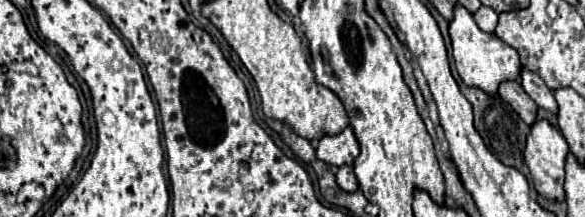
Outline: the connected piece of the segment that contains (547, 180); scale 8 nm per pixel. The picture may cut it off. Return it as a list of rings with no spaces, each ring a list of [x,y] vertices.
[[[536,120],[526,138],[524,160],[530,168],[534,188],[548,200],[564,200],[564,160],[568,144],[564,136],[548,124],[548,120]]]

